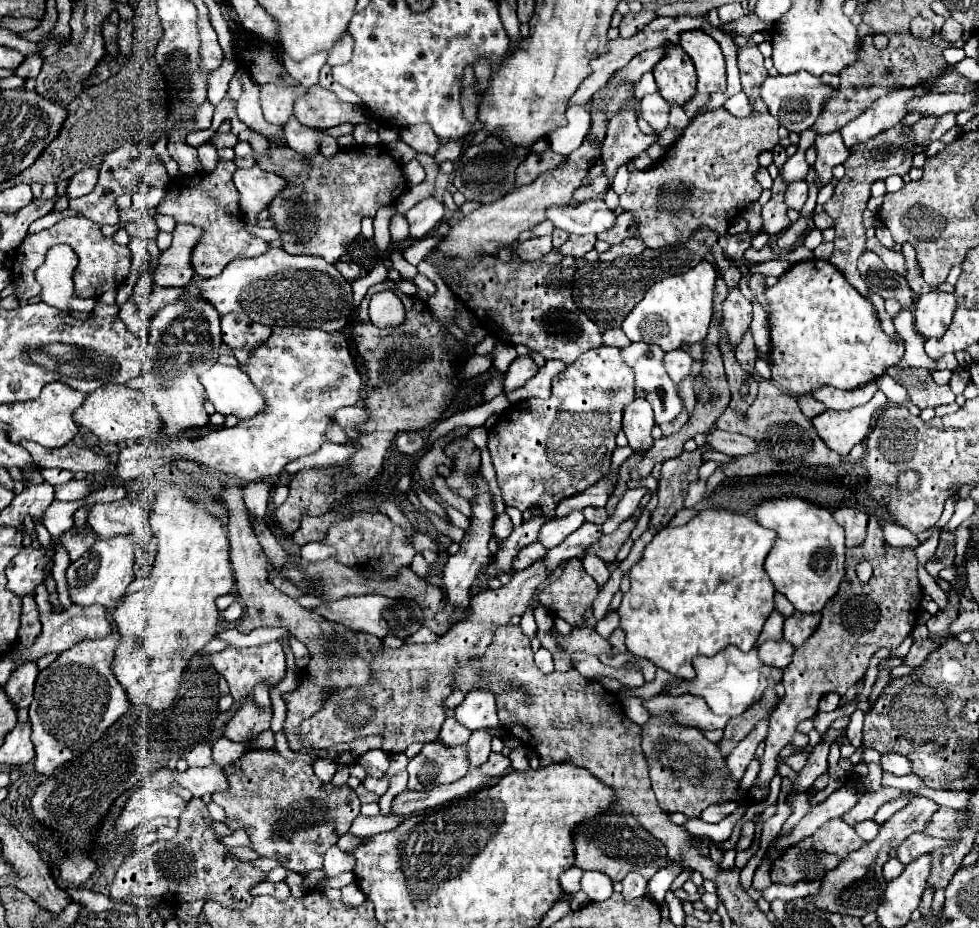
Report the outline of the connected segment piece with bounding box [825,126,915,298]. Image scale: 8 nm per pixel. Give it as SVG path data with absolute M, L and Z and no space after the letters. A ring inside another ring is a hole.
M889 128L885 132L881 132L879 136L857 144L855 148L851 148L851 156L847 158L845 166L845 176L839 180L839 184L835 186L835 194L831 196L831 200L825 204L825 212L833 218L835 222L835 250L829 258L829 262L839 268L847 282L861 292L861 296L869 298L869 288L867 284L861 280L859 270L857 270L857 260L859 256L865 252L865 226L861 222L861 212L867 206L867 200L871 198L871 182L875 180L885 180L891 174L907 174L911 170L911 160L913 160L913 148L915 148L915 136L911 136L911 128Z

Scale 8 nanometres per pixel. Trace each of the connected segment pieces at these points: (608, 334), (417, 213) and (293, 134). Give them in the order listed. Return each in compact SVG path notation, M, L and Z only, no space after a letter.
M609 328L603 332L603 344L605 346L617 346L617 348L625 348L627 344L631 344L627 340L627 336L619 330L619 328Z
M427 198L427 200L421 200L419 204L415 204L405 214L407 222L409 222L411 240L421 240L429 232L433 232L435 226L443 220L443 212L445 212L445 206L437 198Z
M295 116L289 118L289 122L283 126L285 132L285 140L293 150L299 150L303 154L311 154L319 150L319 142L321 138L307 126L299 124L299 120Z

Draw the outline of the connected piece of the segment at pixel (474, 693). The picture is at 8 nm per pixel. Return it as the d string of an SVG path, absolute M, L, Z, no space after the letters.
M487 688L471 690L465 700L455 708L455 718L461 724L467 724L471 730L481 730L489 726L501 726L497 718L495 692Z

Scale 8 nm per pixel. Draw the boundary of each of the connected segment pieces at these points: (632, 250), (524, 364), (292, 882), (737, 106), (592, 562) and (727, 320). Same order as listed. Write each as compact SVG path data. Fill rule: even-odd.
M627 238L623 240L621 244L615 244L611 246L607 252L603 252L599 256L601 262L607 262L607 260L613 260L617 256L629 256L629 254L641 254L645 250L645 244L641 240L635 240L635 238Z
M517 356L505 374L505 392L519 390L529 378L537 374L537 370L539 366L533 362L531 356Z
M289 872L287 878L285 878L285 882L289 884L293 896L303 896L305 888L303 888L303 876L301 876L301 874L297 874L297 872Z
M737 92L735 96L731 96L725 102L725 110L729 110L737 118L751 118L751 116L755 116L753 102L745 96L745 92Z
M583 556L581 562L583 562L583 568L587 570L587 574L593 576L593 580L599 586L605 586L609 582L611 572L609 572L609 568L607 568L607 564L603 560L599 560L597 556Z
M733 286L729 290L723 302L723 314L725 314L723 326L727 340L731 340L731 344L737 346L751 324L751 302L739 292L739 286Z

